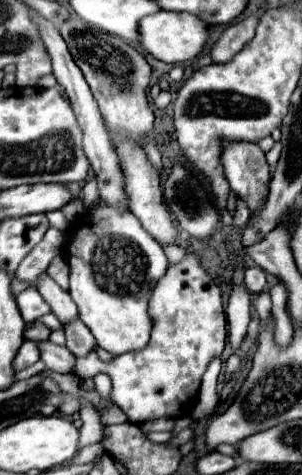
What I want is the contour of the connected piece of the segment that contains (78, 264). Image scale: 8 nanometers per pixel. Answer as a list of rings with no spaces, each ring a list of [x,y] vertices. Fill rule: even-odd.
[[[99,200],[91,212],[83,214],[79,220],[75,220],[73,226],[69,226],[65,254],[71,268],[69,294],[77,304],[79,318],[95,336],[97,346],[115,356],[125,354],[127,350],[141,350],[143,346],[147,346],[151,332],[151,318],[147,314],[151,286],[155,286],[155,278],[161,278],[163,270],[167,270],[169,266],[161,244],[141,226],[141,222],[129,210]]]

